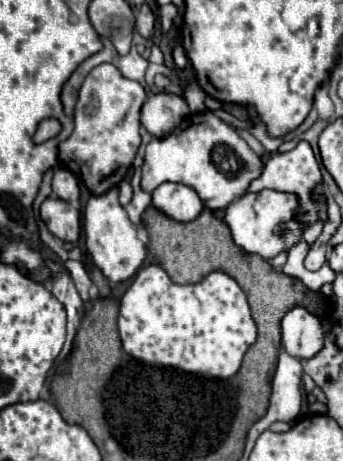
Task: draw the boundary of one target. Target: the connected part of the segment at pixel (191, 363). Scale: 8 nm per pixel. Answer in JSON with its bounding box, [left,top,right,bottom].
[119,265,257,379]

